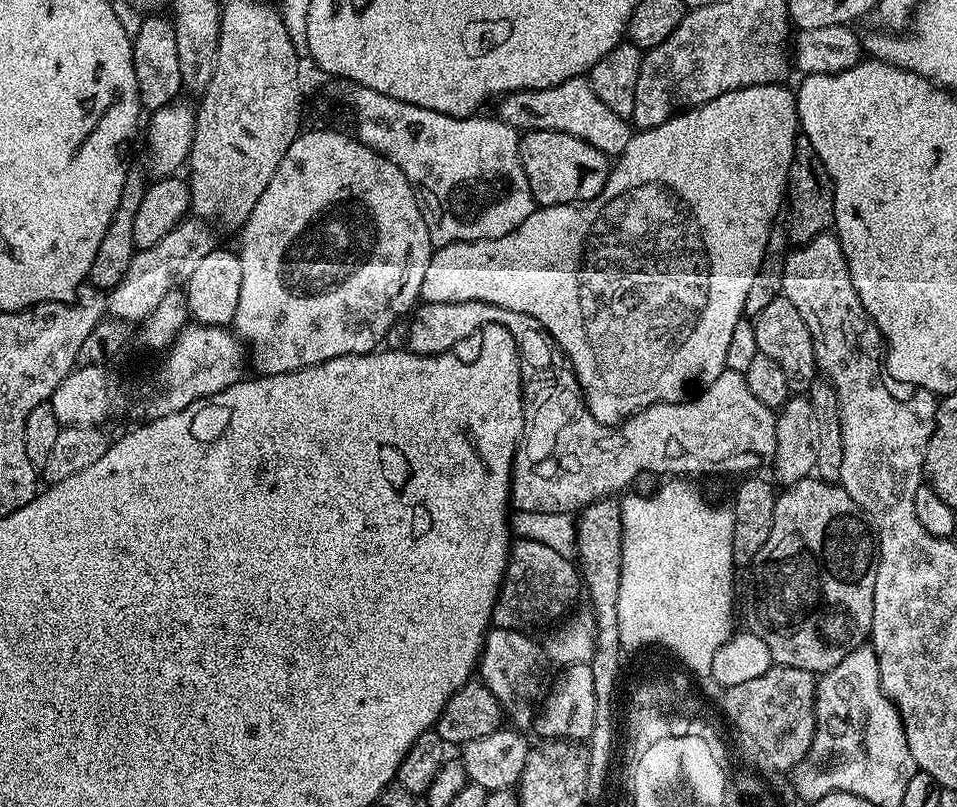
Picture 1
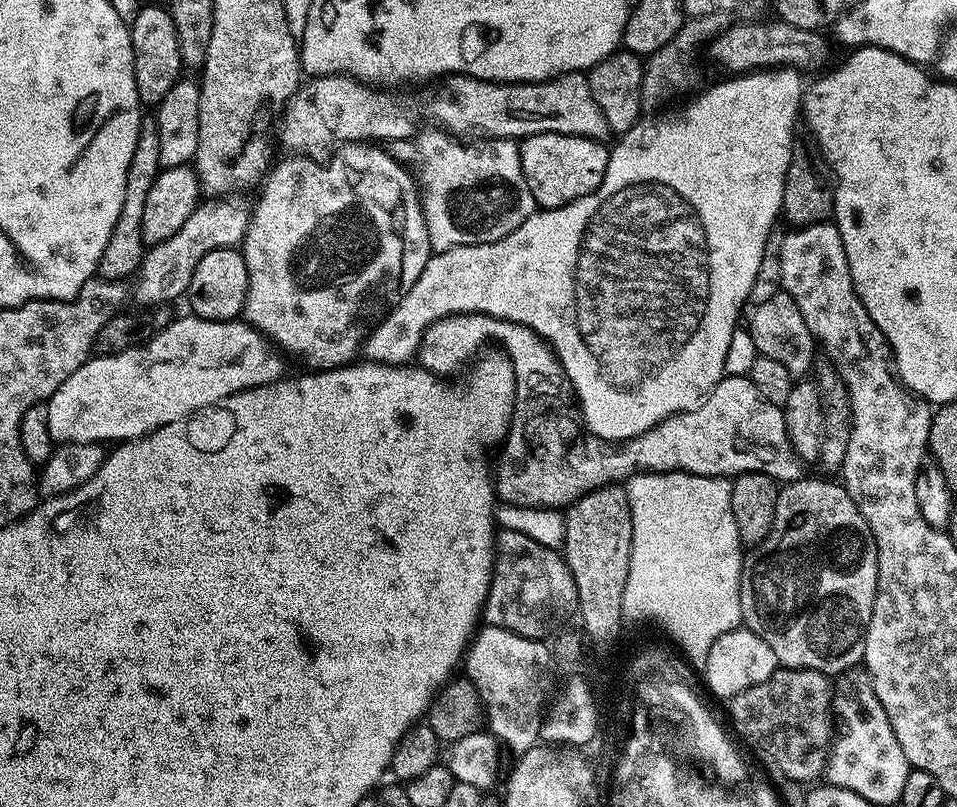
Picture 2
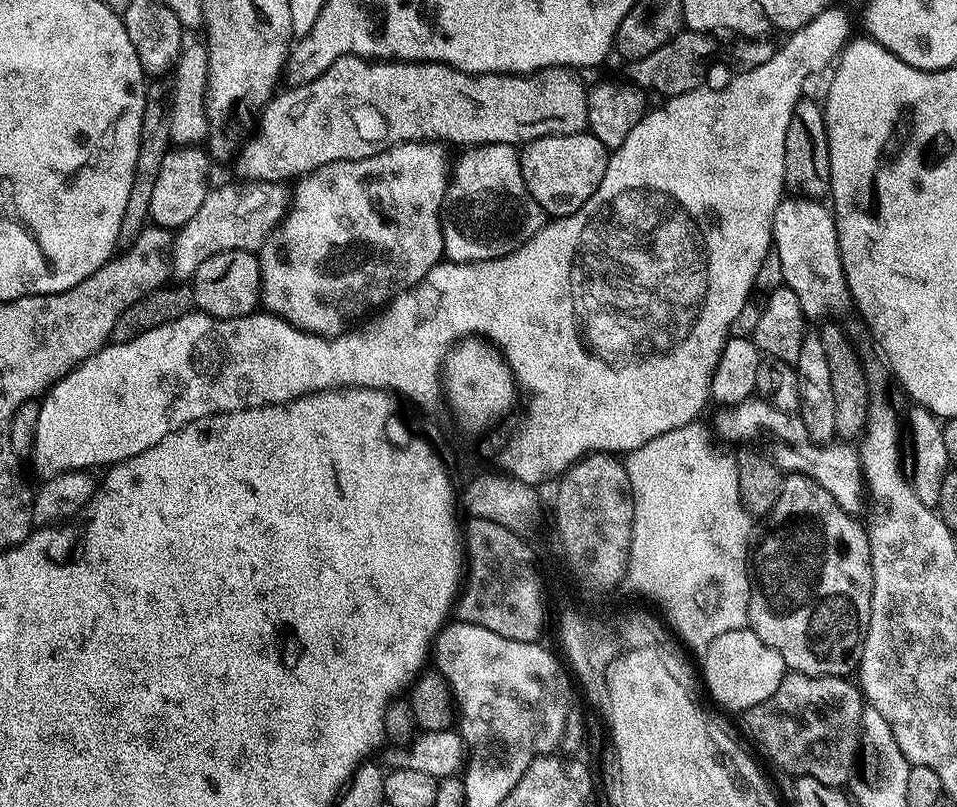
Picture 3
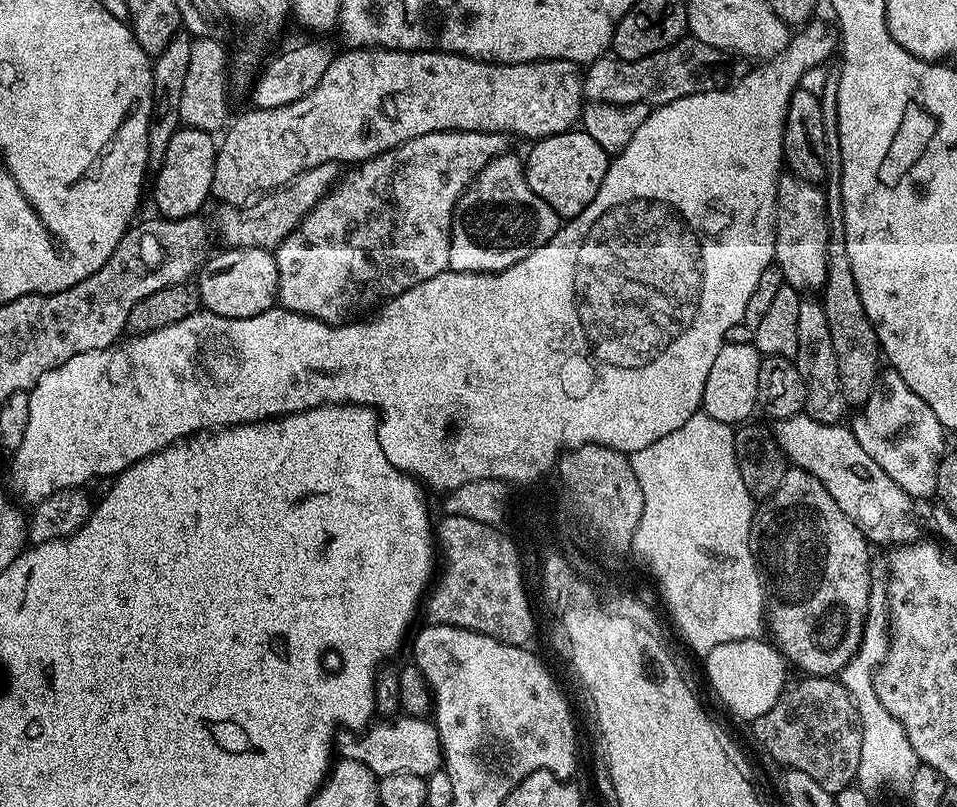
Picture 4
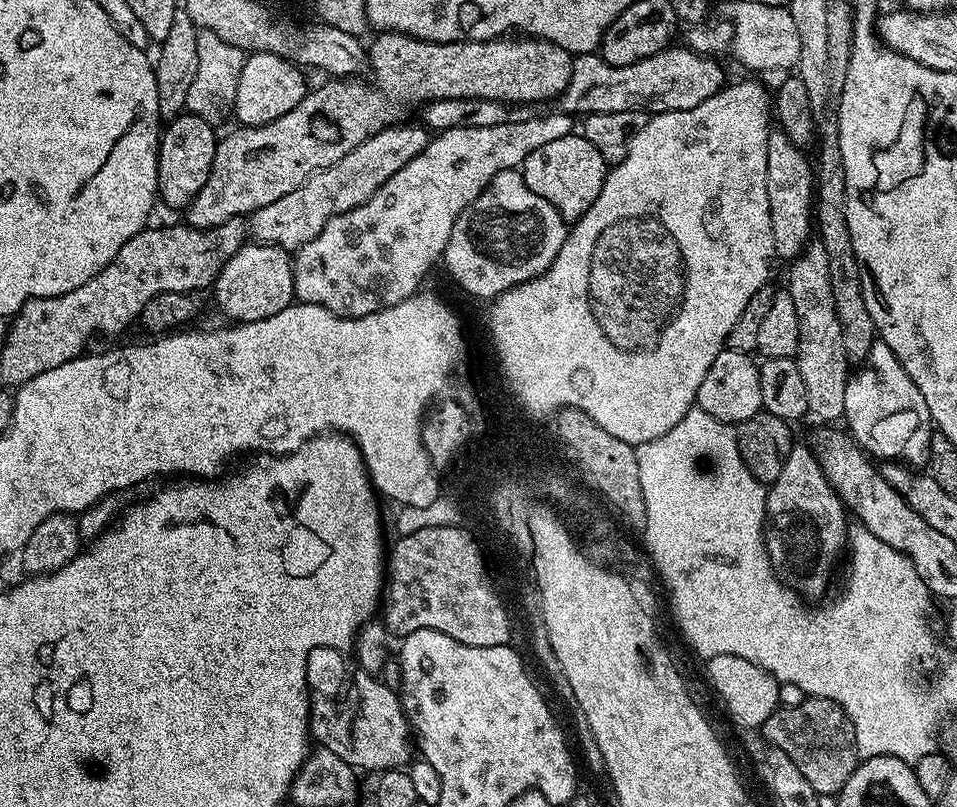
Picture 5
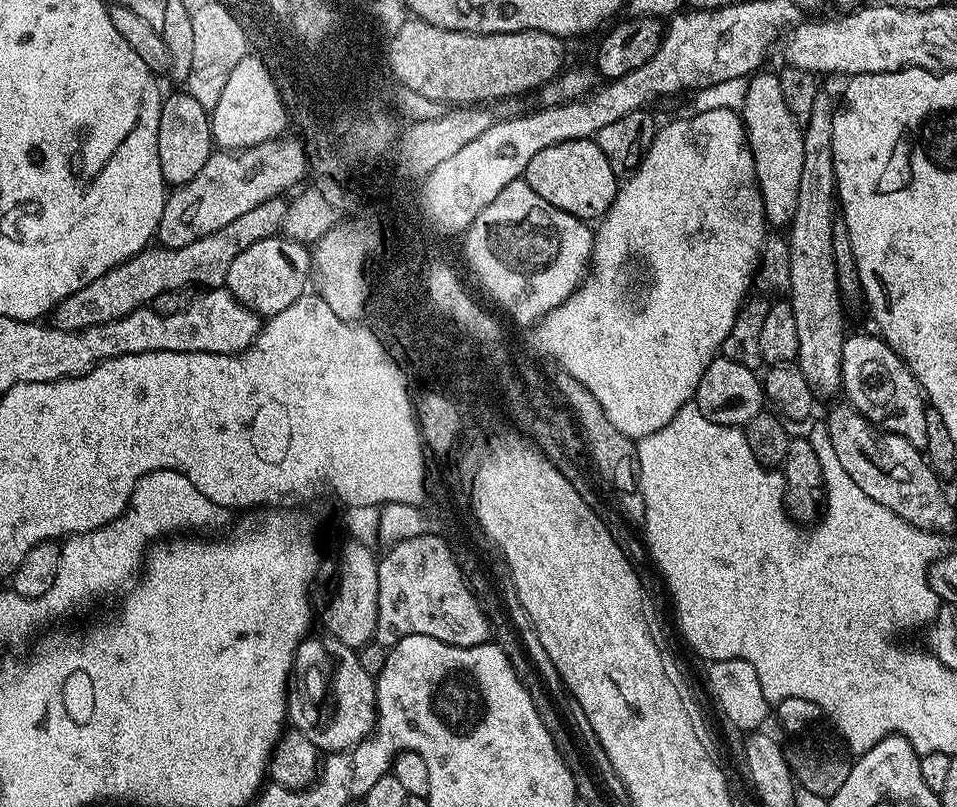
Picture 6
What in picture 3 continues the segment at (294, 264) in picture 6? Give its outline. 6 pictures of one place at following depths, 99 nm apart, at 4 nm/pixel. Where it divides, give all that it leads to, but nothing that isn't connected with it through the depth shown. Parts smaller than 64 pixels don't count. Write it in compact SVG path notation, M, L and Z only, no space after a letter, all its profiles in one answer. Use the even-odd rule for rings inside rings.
M226 250L222 254L214 254L198 266L198 270L193 274L190 287L194 294L194 305L199 311L213 316L219 320L229 320L230 318L242 318L249 316L251 312L257 311L260 299L260 257L257 253L246 250Z

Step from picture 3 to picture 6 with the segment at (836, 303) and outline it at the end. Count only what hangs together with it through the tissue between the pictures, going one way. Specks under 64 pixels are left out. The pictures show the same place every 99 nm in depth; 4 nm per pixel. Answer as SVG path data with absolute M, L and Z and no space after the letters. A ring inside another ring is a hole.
M760 70L748 81L748 89L742 107L744 127L748 129L748 145L754 158L756 184L760 187L760 197L764 203L764 219L781 230L787 229L794 218L794 206L798 206L798 182L802 178L802 146L804 130L801 121L790 114L790 106L786 106L786 98L782 98L780 77L775 71Z

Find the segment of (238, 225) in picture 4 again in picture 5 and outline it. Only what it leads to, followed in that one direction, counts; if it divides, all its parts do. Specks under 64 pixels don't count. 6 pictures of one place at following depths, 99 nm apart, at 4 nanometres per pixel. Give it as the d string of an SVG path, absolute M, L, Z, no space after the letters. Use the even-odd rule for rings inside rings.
M412 122L384 128L368 136L366 142L354 146L354 150L338 158L338 162L321 172L313 172L308 177L308 183L298 190L290 190L290 194L278 198L278 202L270 202L270 206L262 206L247 217L251 239L262 244L273 244L289 254L295 253L297 248L318 235L332 216L354 210L354 206L362 206L362 202L369 200L378 186L394 178L394 174L398 174L410 158L422 154L430 136L423 127L420 128L415 128Z

